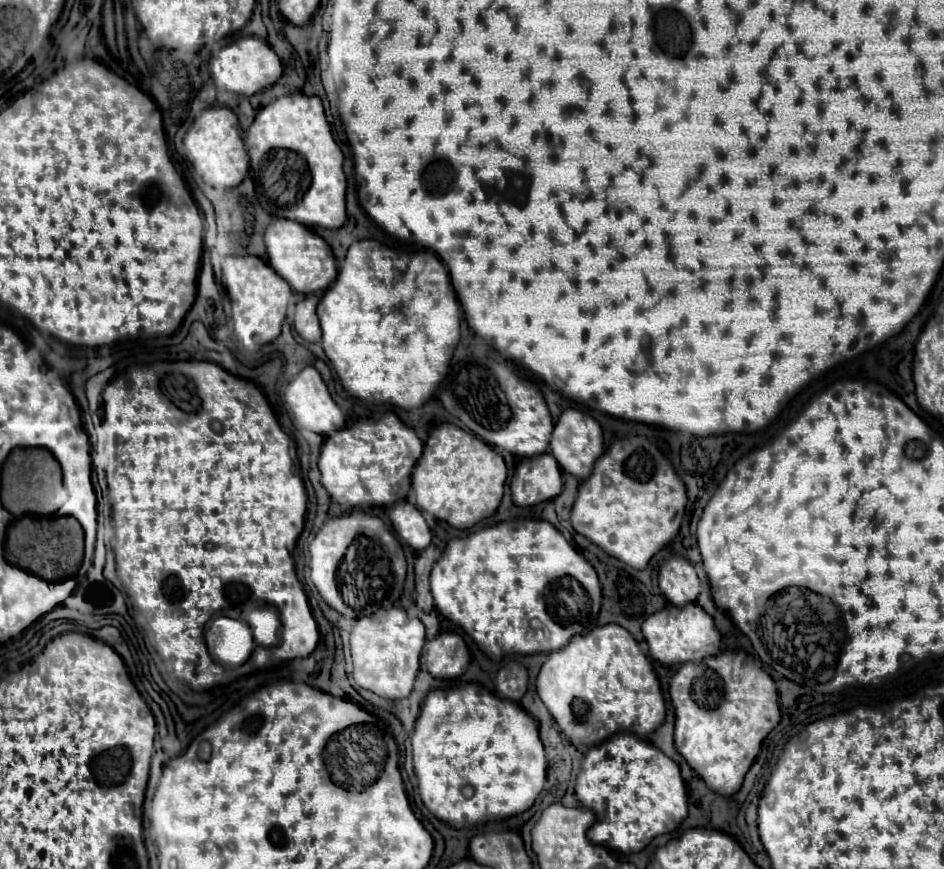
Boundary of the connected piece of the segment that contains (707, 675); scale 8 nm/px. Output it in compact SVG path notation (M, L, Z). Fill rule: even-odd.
M727 651L707 657L707 661L685 663L671 679L669 693L675 707L677 751L703 777L709 789L717 793L723 789L721 795L739 791L745 773L759 753L761 741L779 723L773 679L753 669L753 661L749 661L745 651Z

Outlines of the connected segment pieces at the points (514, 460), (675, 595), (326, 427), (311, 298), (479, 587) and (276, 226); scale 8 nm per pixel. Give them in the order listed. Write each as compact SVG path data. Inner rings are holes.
M493 445L493 447L497 452L499 452L502 455L506 463L506 466L508 469L508 476L506 479L505 487L507 484L510 487L511 479L513 478L513 475L515 474L515 468L518 467L518 464L520 462L525 461L525 459L531 459L531 457L521 457L521 455L515 455L512 457L512 455L510 454L513 454L513 453L509 453L509 451L505 451L505 449L501 449L501 447L497 447L497 445ZM503 454L506 454L506 455L503 456Z
M673 557L659 569L659 587L677 607L693 603L699 595L699 577L685 557Z
M305 367L287 387L285 401L299 427L325 435L345 425L345 415L331 399L315 367Z
M307 295L303 301L297 303L297 309L295 309L295 331L309 343L321 341L319 319L315 313L317 303L319 303L317 295Z
M525 519L525 521L503 521L503 523L497 523L497 525L486 526L479 530L472 531L469 535L462 538L455 538L453 541L449 541L445 553L441 555L441 559L433 565L433 571L431 571L431 593L433 593L433 599L435 599L435 605L439 609L439 613L443 617L447 617L449 621L453 621L455 625L459 625L467 635L471 635L475 639L475 643L479 643L481 647L487 647L487 649L493 649L493 660L502 658L503 655L508 653L519 653L525 655L531 655L534 653L548 653L561 649L563 645L569 643L569 639L577 633L583 633L589 625L589 619L593 615L593 623L597 619L597 613L599 613L599 607L601 607L601 585L599 585L599 579L597 579L597 573L595 569L591 567L591 563L579 555L569 543L567 539L547 521L539 521L539 519Z
M281 217L273 219L265 231L265 247L269 265L291 285L291 289L299 293L325 291L337 277L337 265L331 247L317 233L297 221L285 221Z

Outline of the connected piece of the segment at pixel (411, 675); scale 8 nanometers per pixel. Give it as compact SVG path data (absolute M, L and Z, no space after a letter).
M381 609L381 613L373 613L361 617L351 631L351 655L353 655L353 679L359 687L377 693L385 699L403 699L411 693L413 681L419 671L419 657L425 647L425 627L417 617L409 617L405 609Z

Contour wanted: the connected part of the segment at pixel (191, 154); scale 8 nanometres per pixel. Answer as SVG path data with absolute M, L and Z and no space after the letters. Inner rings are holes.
M227 107L205 109L201 117L189 127L183 145L187 149L187 159L191 161L197 177L213 187L237 187L249 171L249 155L239 133L237 115Z

